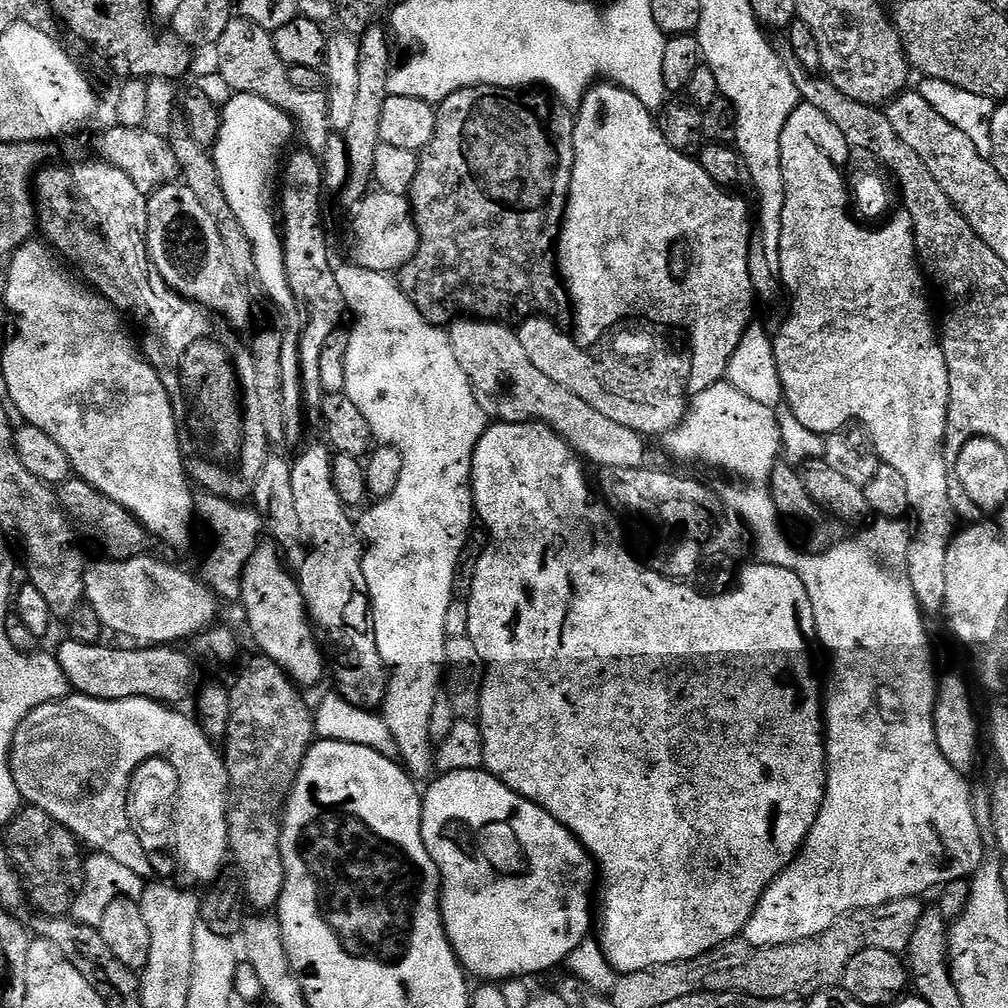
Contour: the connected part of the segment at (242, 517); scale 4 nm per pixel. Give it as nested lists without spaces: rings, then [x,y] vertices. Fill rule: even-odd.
[[[205,492],[195,497],[194,512],[199,523],[201,520],[210,532],[201,579],[217,597],[237,601],[242,594],[242,574],[259,545],[259,536],[263,533],[262,516],[253,507]]]

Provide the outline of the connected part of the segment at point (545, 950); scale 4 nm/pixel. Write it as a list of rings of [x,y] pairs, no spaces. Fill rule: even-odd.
[[[474,768],[445,772],[437,775],[428,786],[428,793],[425,791],[422,796],[420,829],[424,835],[426,850],[436,863],[436,871],[440,873],[442,885],[440,911],[444,931],[447,932],[448,941],[452,943],[452,948],[456,951],[457,960],[473,977],[475,977],[474,975],[481,976],[479,979],[484,982],[504,982],[500,980],[512,980],[515,976],[536,976],[539,972],[548,972],[551,968],[558,967],[559,964],[561,967],[574,950],[574,946],[589,939],[591,932],[588,931],[591,928],[593,931],[594,928],[594,900],[592,904],[594,864],[584,845],[573,836],[572,831],[565,824],[558,823],[541,804],[536,804],[534,801],[526,799],[525,796],[513,792],[497,776],[487,770]]]

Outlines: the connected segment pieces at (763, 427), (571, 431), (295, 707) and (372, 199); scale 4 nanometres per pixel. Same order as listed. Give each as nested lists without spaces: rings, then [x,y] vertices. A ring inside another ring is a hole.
[[[727,382],[695,393],[684,421],[662,440],[665,450],[676,460],[685,460],[688,464],[709,464],[732,476],[741,476],[752,484],[764,484],[768,480],[767,470],[760,468],[760,444],[776,446],[779,442],[775,411],[746,398],[742,390],[734,390],[734,386]]]
[[[460,318],[450,328],[454,358],[458,358],[458,366],[466,370],[466,378],[470,378],[482,410],[493,421],[544,424],[554,429],[576,451],[577,456],[589,465],[597,464],[600,470],[630,470],[643,468],[649,463],[649,441],[645,437],[630,430],[630,426],[622,426],[606,418],[606,414],[598,414],[598,410],[582,402],[578,394],[570,394],[570,390],[558,386],[558,382],[546,378],[546,374],[541,374],[523,352],[522,342],[518,342],[515,331],[504,324],[507,323]]]
[[[263,654],[256,657],[245,666],[236,680],[236,685],[230,688],[232,701],[232,716],[229,718],[227,741],[223,745],[222,755],[228,770],[234,774],[242,774],[242,780],[248,784],[264,784],[268,780],[270,788],[290,790],[300,763],[304,761],[304,754],[314,740],[314,716],[310,711],[310,704],[300,697],[301,689],[293,683],[290,677],[274,661]]]
[[[381,190],[369,191],[355,209],[354,215],[356,215],[356,221],[352,224],[352,232],[356,235],[356,257],[354,260],[359,267],[371,272],[388,274],[393,270],[406,267],[412,261],[420,245],[420,232],[416,229],[416,217],[412,214],[412,205],[407,195],[399,196]]]

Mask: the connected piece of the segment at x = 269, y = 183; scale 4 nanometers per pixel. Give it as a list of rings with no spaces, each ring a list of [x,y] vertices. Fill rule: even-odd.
[[[242,92],[232,94],[223,106],[217,140],[210,152],[216,163],[222,194],[226,196],[234,218],[238,218],[238,226],[242,226],[242,234],[246,234],[252,244],[254,270],[258,270],[258,278],[267,285],[267,293],[277,303],[280,318],[290,316],[298,310],[296,299],[290,290],[290,278],[286,274],[284,242],[278,227],[278,216],[274,211],[274,181],[282,164],[280,148],[286,147],[292,136],[294,140],[294,121],[291,116],[266,102],[266,98]]]

